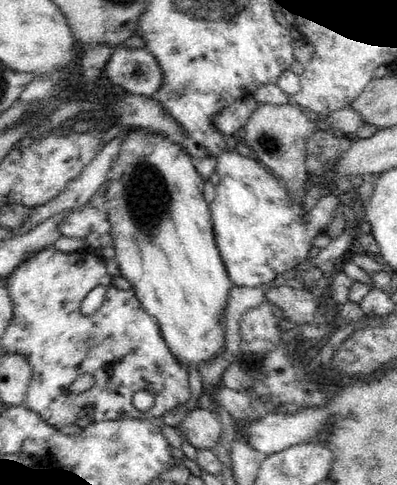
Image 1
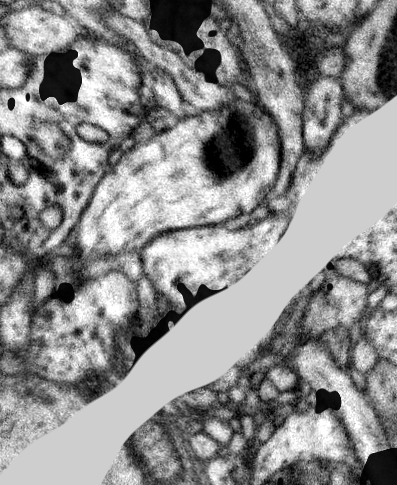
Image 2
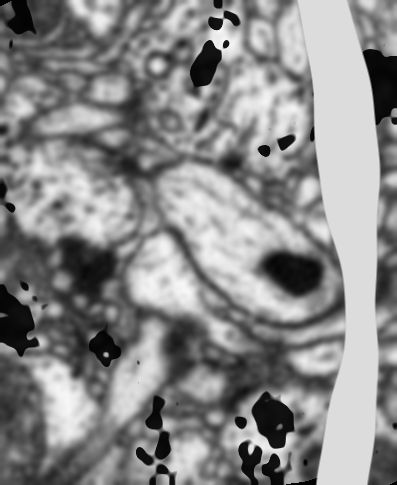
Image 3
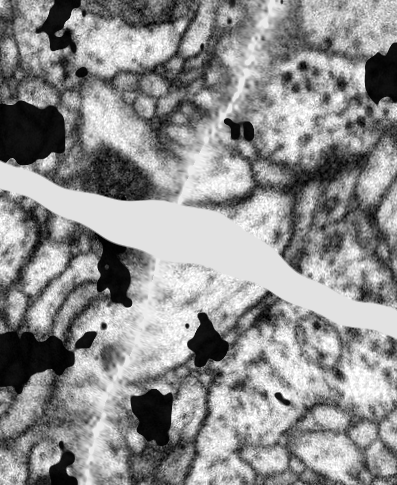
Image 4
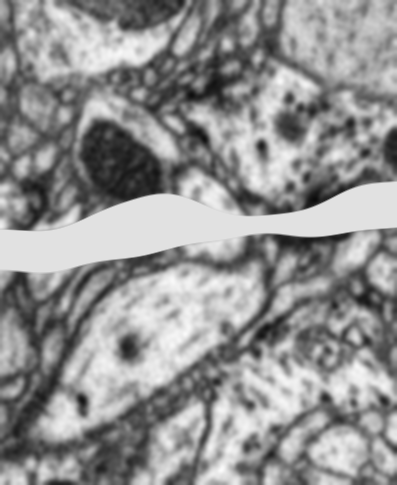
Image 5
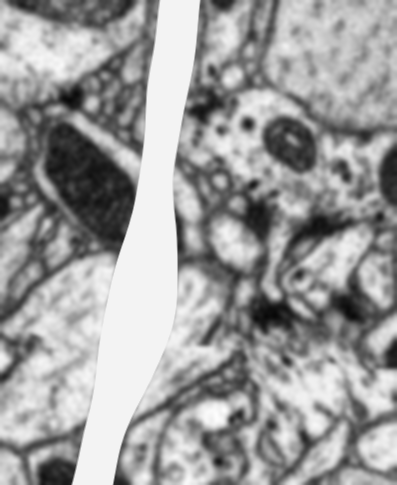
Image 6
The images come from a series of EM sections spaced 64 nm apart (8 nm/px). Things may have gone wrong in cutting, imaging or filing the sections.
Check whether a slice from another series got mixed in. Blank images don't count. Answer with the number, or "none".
none

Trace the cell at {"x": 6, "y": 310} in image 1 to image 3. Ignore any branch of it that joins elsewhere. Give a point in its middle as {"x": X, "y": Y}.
{"x": 295, "y": 42}

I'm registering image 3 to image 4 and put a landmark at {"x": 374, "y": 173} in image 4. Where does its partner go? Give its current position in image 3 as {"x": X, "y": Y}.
{"x": 104, "y": 119}

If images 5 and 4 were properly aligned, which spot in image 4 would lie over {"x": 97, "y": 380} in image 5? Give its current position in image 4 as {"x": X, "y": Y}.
{"x": 87, "y": 382}

